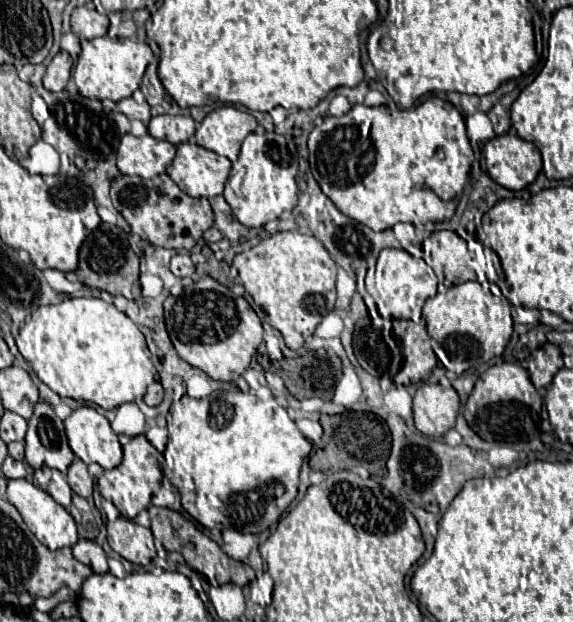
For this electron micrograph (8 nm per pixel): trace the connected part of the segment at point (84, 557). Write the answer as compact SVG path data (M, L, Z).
M80 539L74 547L74 557L82 563L86 563L88 567L92 567L94 573L108 573L108 563L106 563L106 553L104 549L88 539Z

